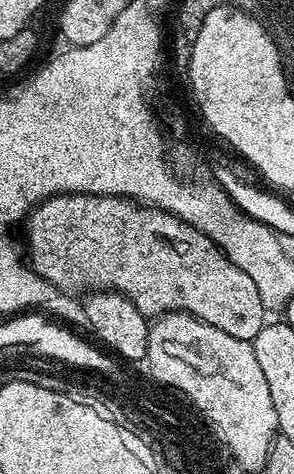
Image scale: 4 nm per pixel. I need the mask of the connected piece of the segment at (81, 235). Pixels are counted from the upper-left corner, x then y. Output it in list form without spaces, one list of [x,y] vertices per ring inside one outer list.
[[[63,193],[53,195],[51,199],[43,199],[30,212],[24,223],[25,227],[26,243],[30,246],[30,255],[28,251],[30,266],[41,279],[47,279],[50,284],[57,287],[59,292],[113,291],[128,297],[128,301],[132,301],[132,305],[136,305],[136,309],[140,309],[140,313],[147,317],[167,315],[170,311],[188,311],[200,321],[204,321],[208,325],[216,325],[216,329],[224,329],[224,333],[229,333],[232,337],[240,337],[240,341],[252,341],[268,322],[268,308],[260,301],[260,289],[256,289],[256,281],[252,281],[252,277],[248,277],[248,273],[244,273],[244,269],[240,269],[240,265],[232,265],[232,261],[228,261],[226,254],[208,237],[204,237],[204,233],[200,233],[180,217],[167,211],[161,211],[159,207],[147,207],[145,203],[138,203],[135,199],[125,199],[119,195],[68,195]]]

